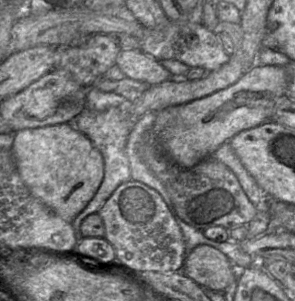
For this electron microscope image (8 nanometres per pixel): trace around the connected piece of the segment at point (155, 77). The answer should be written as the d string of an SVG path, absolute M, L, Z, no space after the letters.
M141 49L120 50L116 65L127 77L148 85L157 85L173 77L159 60L145 54Z

